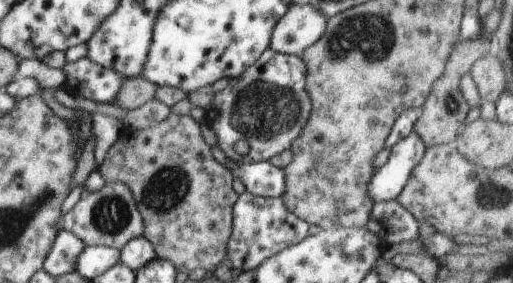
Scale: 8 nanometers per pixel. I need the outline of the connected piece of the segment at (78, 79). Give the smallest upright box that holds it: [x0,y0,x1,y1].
[61,56,125,104]

